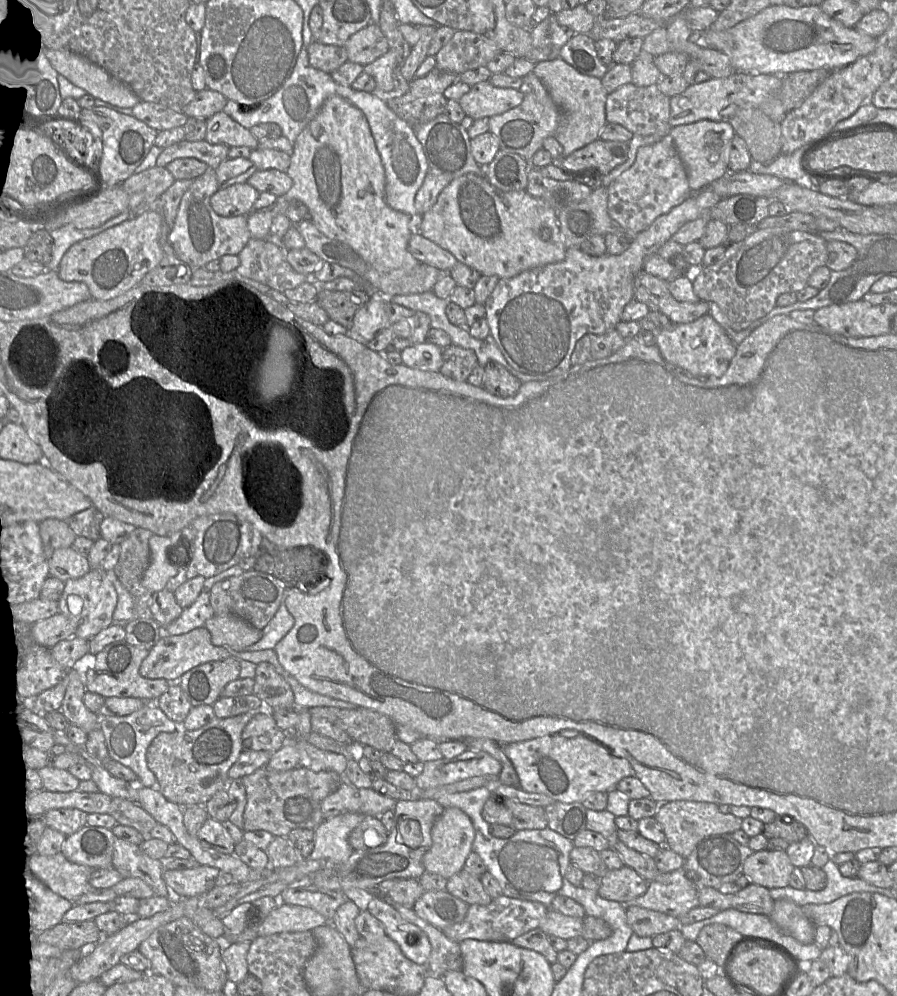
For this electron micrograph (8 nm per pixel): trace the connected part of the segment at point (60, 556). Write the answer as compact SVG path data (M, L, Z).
M72 547L55 550L48 560L48 565L49 576L63 582L80 578L91 569L86 555L78 553Z

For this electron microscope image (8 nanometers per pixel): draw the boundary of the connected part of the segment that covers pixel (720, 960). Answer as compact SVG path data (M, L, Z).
M709 924L701 929L696 943L701 946L706 959L715 962L722 970L731 952L744 941L741 936L726 925Z

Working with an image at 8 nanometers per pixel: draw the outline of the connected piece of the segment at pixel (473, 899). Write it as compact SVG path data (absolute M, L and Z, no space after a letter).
M466 869L448 879L446 891L468 905L488 905L492 901L480 878L470 874Z

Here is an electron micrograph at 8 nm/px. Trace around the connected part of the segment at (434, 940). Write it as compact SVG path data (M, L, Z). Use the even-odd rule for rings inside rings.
M388 895L380 896L391 904L407 921L418 926L428 937L431 944L431 955L427 976L442 978L448 971L462 971L463 957L458 942L447 938L442 930L429 924L414 912L394 902Z

